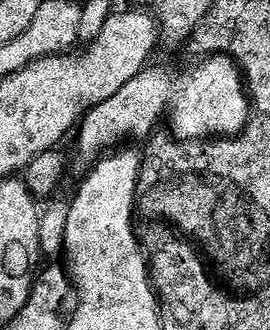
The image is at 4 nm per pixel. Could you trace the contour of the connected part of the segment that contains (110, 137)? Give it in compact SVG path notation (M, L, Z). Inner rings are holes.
M212 54L206 58L200 59L198 61L200 64L196 68L187 68L184 72L179 72L174 76L167 68L154 68L154 66L148 66L143 69L141 74L137 74L137 78L133 78L133 82L129 82L121 90L117 90L117 94L113 94L113 98L109 98L106 102L101 102L95 108L91 108L87 111L86 116L83 117L81 123L77 128L77 136L79 132L79 152L84 156L85 159L91 160L90 162L95 162L100 159L108 150L114 149L122 140L127 140L132 136L135 140L146 141L148 137L152 135L151 131L159 124L159 119L163 116L163 107L167 107L167 116L171 119L171 128L176 132L174 135L178 137L180 141L183 142L207 142L212 138L230 138L233 136L238 136L240 132L243 131L244 126L247 125L247 117L251 114L252 103L247 95L247 89L245 87L245 81L239 71L238 65L228 56L221 56L218 54Z

